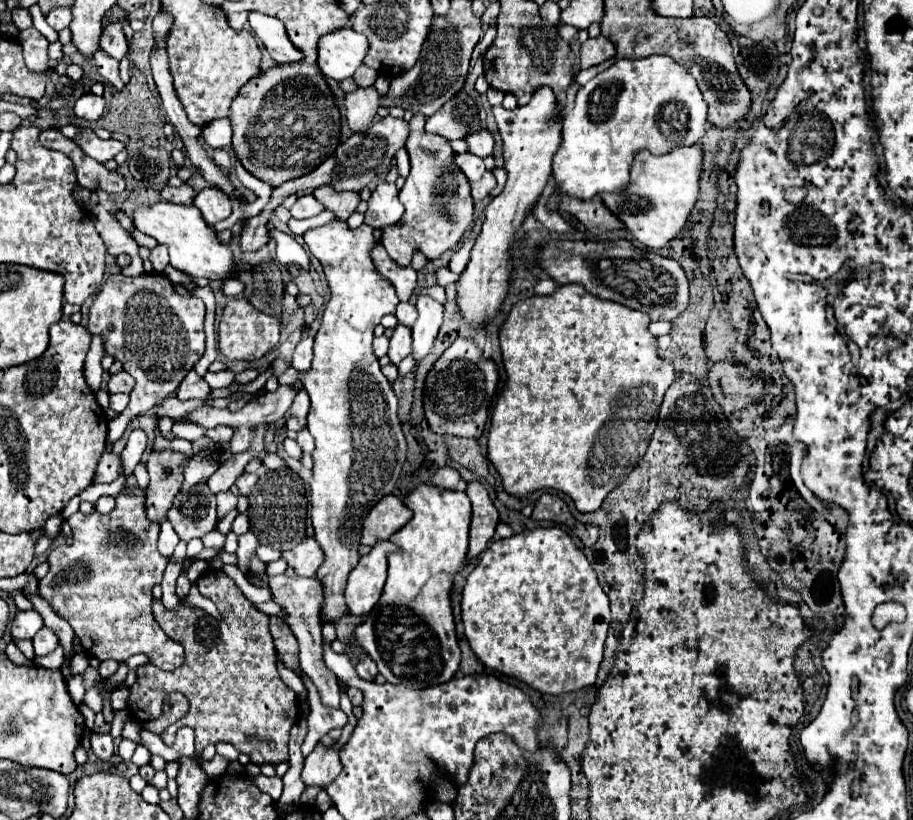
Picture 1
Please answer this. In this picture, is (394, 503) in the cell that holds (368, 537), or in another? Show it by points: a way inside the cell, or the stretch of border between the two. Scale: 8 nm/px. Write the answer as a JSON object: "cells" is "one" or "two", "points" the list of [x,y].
{"cells":"one","points":[[382,522]]}

